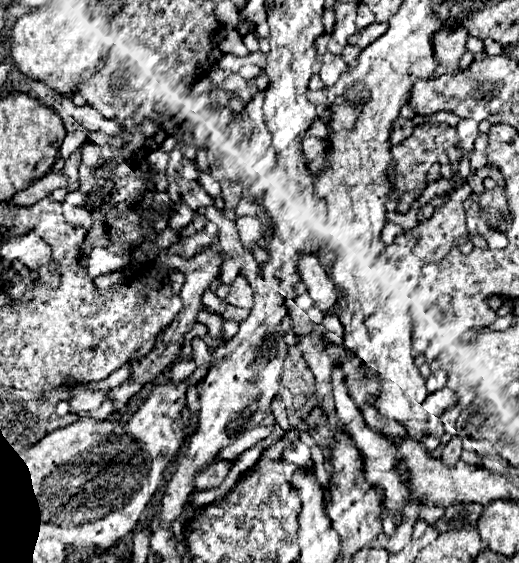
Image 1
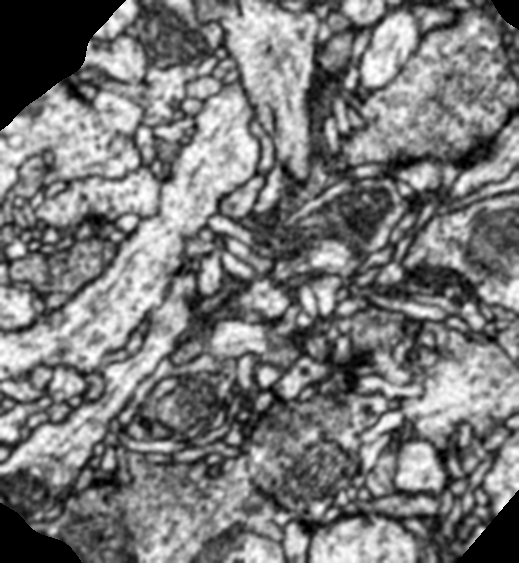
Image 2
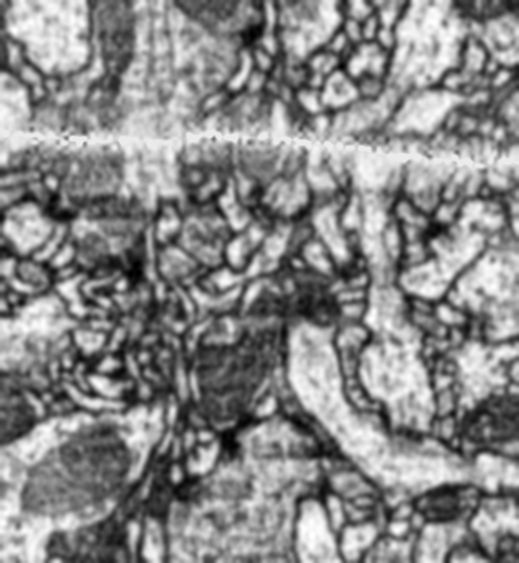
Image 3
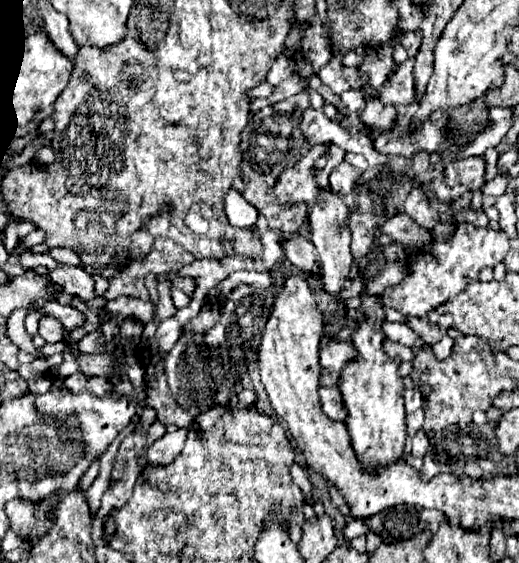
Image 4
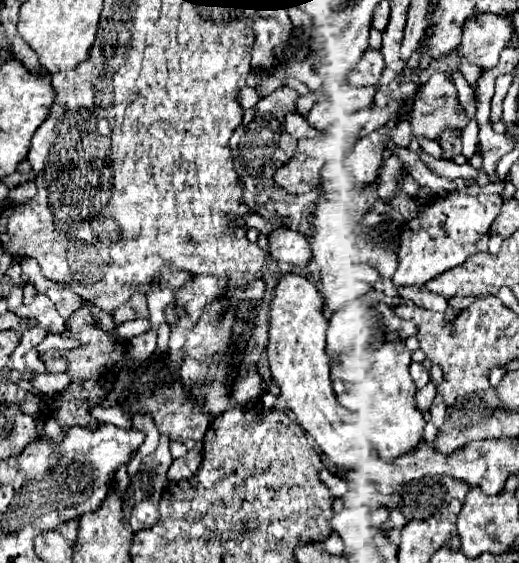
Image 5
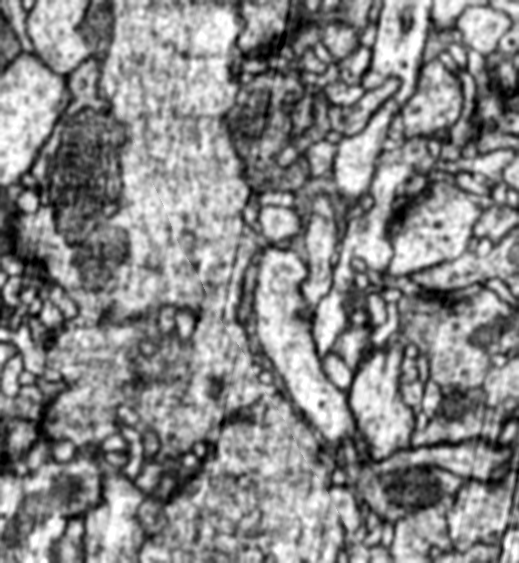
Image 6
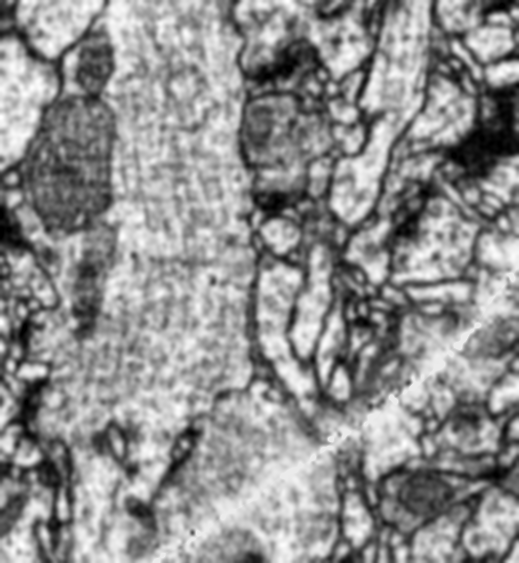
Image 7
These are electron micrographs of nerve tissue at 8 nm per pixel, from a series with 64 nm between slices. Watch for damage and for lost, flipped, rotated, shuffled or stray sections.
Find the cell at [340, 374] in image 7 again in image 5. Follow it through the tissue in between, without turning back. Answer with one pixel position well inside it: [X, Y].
[352, 396]

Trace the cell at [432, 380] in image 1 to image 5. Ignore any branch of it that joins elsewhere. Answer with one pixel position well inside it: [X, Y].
[421, 377]

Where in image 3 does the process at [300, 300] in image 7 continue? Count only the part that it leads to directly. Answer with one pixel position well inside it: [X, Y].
[327, 200]

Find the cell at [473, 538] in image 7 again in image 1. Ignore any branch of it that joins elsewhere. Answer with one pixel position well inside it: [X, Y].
[506, 527]

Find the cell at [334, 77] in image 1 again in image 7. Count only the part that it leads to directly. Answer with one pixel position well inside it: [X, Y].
[348, 115]

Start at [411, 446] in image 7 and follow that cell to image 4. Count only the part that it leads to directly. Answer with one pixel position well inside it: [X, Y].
[372, 391]

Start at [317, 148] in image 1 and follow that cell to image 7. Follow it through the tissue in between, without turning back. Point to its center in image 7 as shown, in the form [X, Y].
[319, 170]

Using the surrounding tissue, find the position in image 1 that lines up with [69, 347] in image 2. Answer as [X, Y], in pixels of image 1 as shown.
[353, 103]

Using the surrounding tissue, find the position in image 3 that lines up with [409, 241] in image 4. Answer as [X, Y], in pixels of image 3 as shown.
[414, 223]

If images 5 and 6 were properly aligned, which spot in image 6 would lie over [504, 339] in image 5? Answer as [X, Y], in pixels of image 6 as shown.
[497, 333]

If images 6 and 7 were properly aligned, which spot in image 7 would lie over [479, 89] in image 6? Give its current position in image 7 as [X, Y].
[481, 107]

